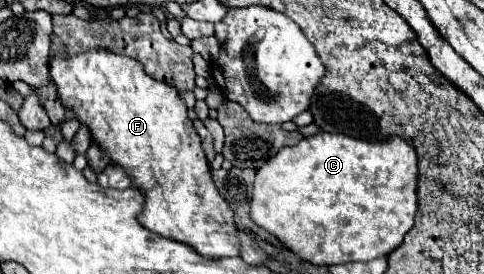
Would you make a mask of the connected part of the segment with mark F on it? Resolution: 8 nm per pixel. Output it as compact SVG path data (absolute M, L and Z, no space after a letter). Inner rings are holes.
M90 50L78 56L58 56L50 64L50 78L56 84L62 106L74 112L76 120L90 130L92 142L108 154L110 164L120 166L132 178L132 186L142 192L146 202L138 214L138 222L146 230L184 242L204 258L240 256L234 212L228 208L228 202L218 194L212 182L200 136L194 132L192 120L186 114L188 108L174 88L146 76L146 72L142 72L142 64L136 60L106 50Z

